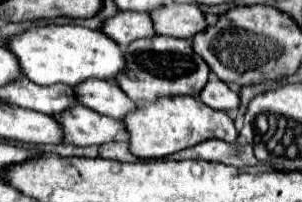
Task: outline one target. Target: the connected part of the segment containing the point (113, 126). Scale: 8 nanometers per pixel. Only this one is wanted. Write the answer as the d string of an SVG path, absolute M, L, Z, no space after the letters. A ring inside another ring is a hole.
M80 104L74 110L64 110L64 114L52 114L64 130L64 144L74 146L100 146L112 142L116 134L124 136L126 130L120 120L100 116L98 112L84 108Z

